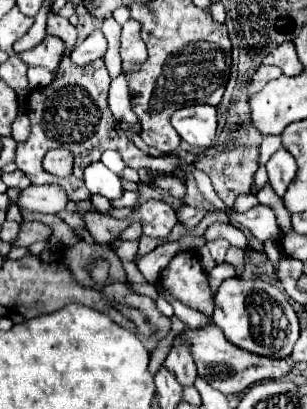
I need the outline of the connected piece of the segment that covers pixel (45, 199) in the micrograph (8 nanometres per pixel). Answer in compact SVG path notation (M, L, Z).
M27 186L19 192L17 204L23 210L43 212L43 214L57 214L67 204L67 194L59 186Z

